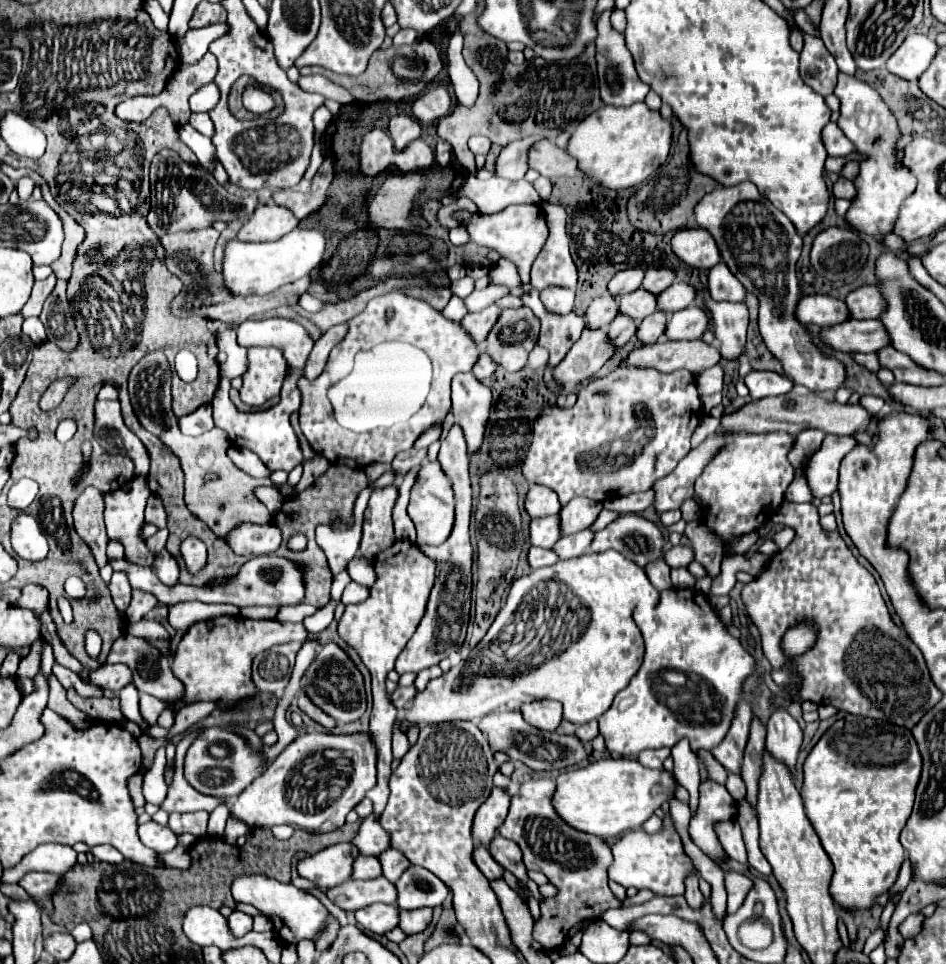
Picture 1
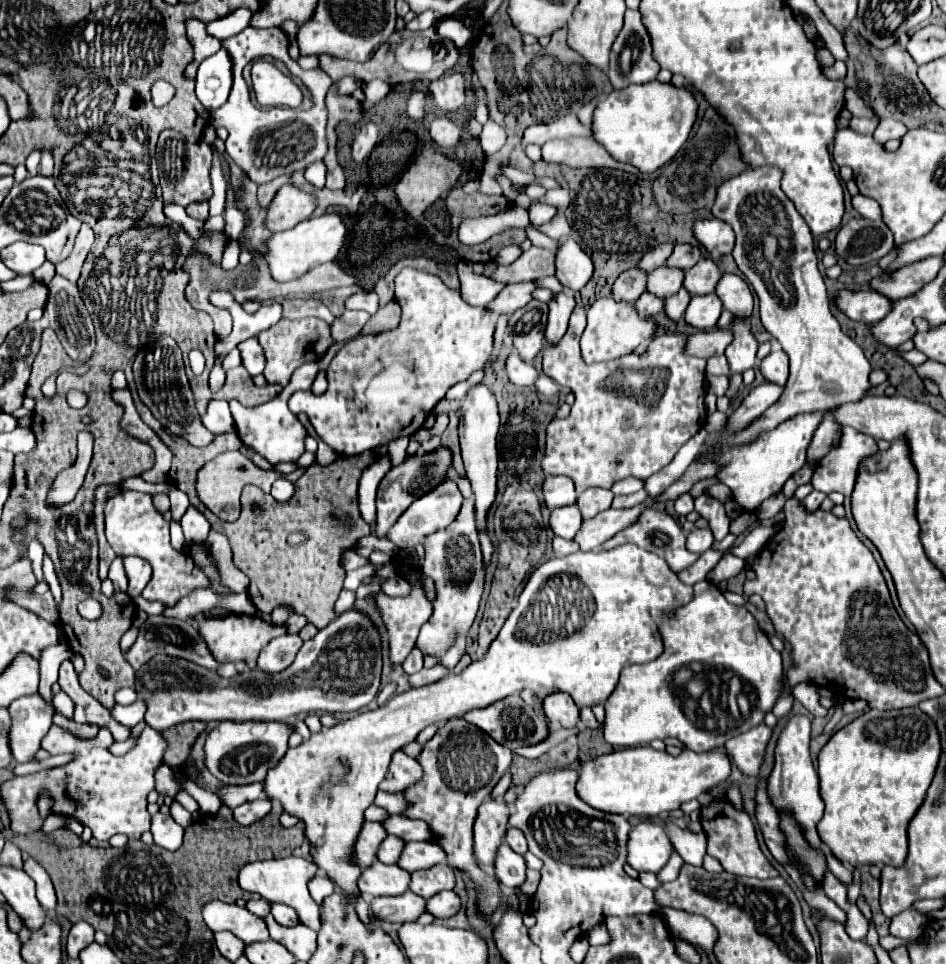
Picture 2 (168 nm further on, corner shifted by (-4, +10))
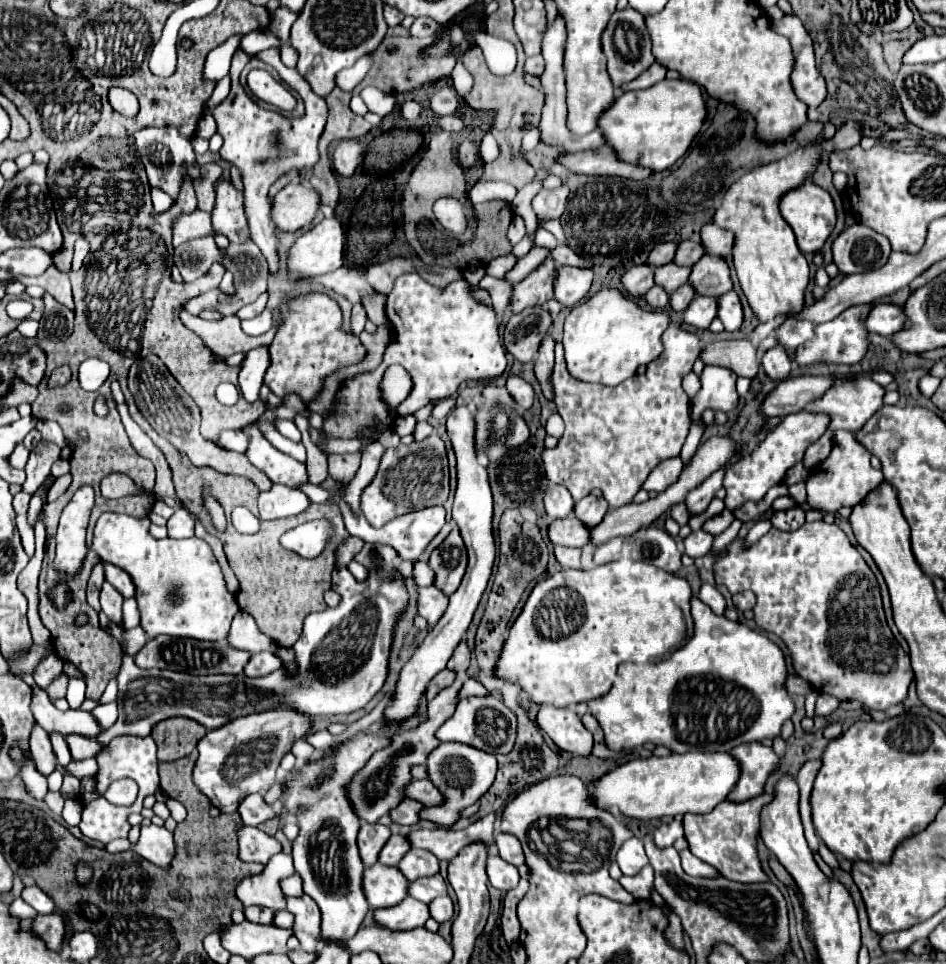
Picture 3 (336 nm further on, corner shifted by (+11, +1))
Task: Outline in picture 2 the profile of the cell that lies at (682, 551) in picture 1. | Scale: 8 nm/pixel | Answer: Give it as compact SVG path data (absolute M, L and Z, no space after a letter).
M694 529L686 537L686 549L692 553L704 553L706 549L712 547L712 543L714 543L714 537L710 529Z

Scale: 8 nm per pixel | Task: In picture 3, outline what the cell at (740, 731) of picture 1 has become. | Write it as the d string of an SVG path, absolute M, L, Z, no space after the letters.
M749 742L733 748L731 752L741 764L741 778L731 790L729 800L745 802L757 794L763 794L767 778L779 768L779 758L773 748L759 742Z

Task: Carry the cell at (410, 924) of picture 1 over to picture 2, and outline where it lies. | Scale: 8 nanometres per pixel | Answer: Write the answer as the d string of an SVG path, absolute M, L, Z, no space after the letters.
M440 891L426 899L426 913L434 915L436 919L446 919L454 915L460 909L460 899L454 895L454 891Z

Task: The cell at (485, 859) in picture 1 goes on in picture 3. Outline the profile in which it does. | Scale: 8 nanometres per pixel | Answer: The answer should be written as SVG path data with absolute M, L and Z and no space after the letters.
M493 852L487 858L487 876L489 876L489 882L493 884L493 888L505 890L505 892L515 888L519 882L517 868Z

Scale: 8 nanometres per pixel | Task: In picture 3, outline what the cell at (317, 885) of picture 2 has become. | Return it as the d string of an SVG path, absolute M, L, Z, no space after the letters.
M293 874L289 878L283 878L281 880L281 890L287 896L301 896L303 894L303 890L301 890L301 876L299 874Z

